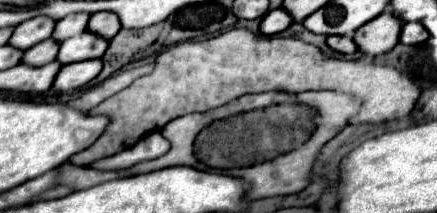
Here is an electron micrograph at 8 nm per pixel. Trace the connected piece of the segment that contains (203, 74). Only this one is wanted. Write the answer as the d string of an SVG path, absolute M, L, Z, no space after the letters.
M234 28L204 42L182 42L164 50L156 58L156 66L150 74L134 80L128 88L92 108L88 112L90 116L102 114L110 124L90 148L70 156L70 162L76 166L90 166L96 160L132 148L144 134L162 130L178 116L208 112L238 96L272 90L294 94L306 90L346 92L360 100L360 108L350 118L350 124L380 124L402 118L412 112L420 96L420 88L396 68L364 60L326 58L316 46L296 38L274 38L252 34L246 28Z

